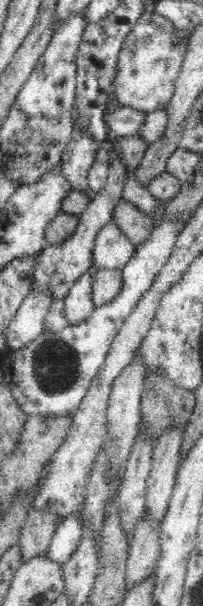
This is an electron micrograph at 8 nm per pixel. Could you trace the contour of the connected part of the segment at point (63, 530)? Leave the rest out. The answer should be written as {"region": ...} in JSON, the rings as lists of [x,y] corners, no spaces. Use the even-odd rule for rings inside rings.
{"region":[[[81,509],[73,512],[69,518],[63,518],[58,523],[57,530],[53,535],[49,550],[45,556],[51,561],[63,566],[75,554],[82,537]]]}

